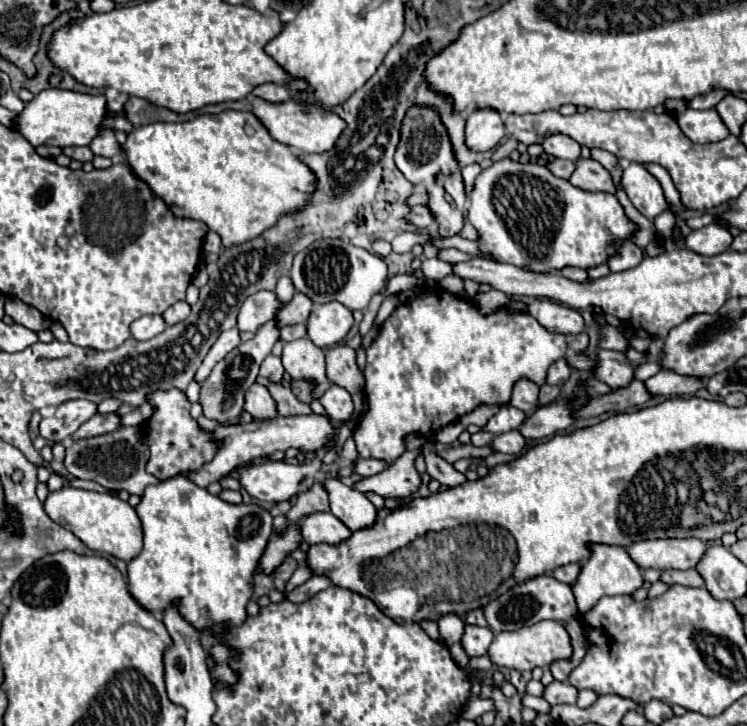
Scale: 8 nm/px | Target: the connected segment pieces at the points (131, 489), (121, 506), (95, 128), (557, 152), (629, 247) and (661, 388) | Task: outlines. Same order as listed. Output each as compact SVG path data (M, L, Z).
M123 427L113 433L105 433L81 441L65 441L65 449L67 449L65 469L79 479L97 481L105 489L125 489L127 493L141 497L147 485L157 483L157 479L145 471L149 449L139 441L137 427Z
M65 485L59 491L49 493L43 507L55 523L69 529L93 551L109 553L123 561L131 561L141 551L141 521L137 521L135 509L119 497Z
M43 89L29 103L25 103L23 111L13 119L17 131L33 145L89 145L91 139L99 133L101 119L107 115L105 97L103 95L85 95L65 89Z
M561 133L545 137L541 147L549 157L559 157L559 159L569 159L569 161L577 161L577 157L581 157L579 143Z
M625 241L625 245L621 245L621 253L617 253L617 257L609 259L609 269L611 271L633 269L641 263L641 259L643 259L643 251L633 241Z
M659 371L653 377L645 379L645 389L653 397L675 397L675 395L693 395L701 389L703 381L693 381L693 377L677 377L677 373Z

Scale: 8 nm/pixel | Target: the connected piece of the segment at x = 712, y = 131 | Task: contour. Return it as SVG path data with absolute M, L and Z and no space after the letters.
M685 109L683 113L677 115L677 123L693 143L713 143L729 135L729 129L725 127L715 109L707 111Z

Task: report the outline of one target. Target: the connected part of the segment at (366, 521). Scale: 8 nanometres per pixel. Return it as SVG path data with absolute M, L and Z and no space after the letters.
M331 475L323 479L323 487L329 495L331 513L339 517L351 531L373 525L377 509L361 491L345 485L341 479Z

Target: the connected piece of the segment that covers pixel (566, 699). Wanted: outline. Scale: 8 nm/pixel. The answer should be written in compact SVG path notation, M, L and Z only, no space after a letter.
M553 681L551 685L545 687L545 695L543 699L549 705L557 705L557 703L577 703L577 689L573 685L569 685L567 681Z

